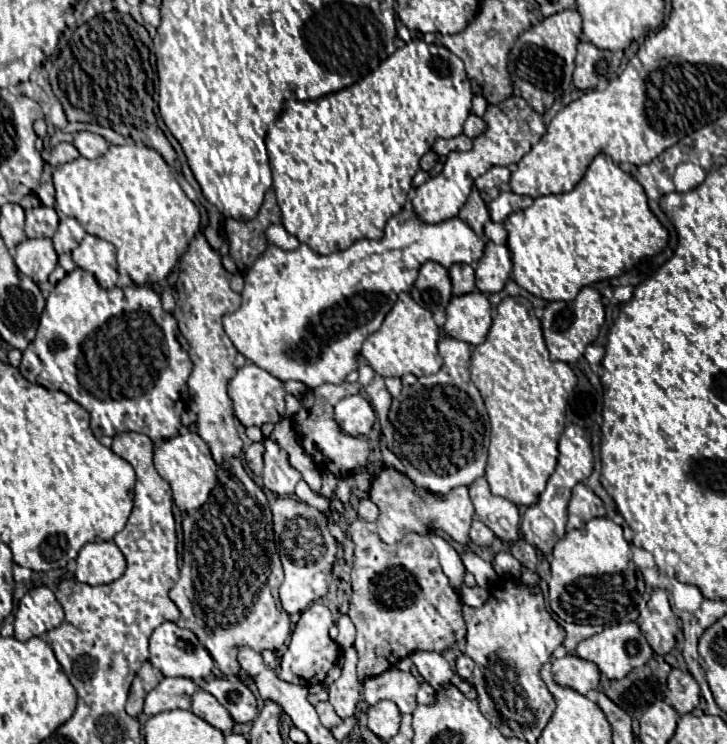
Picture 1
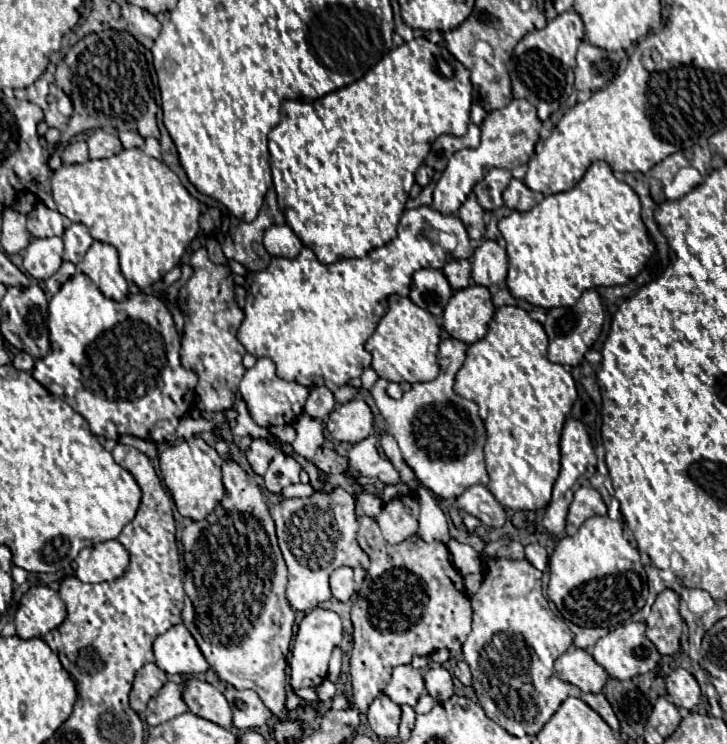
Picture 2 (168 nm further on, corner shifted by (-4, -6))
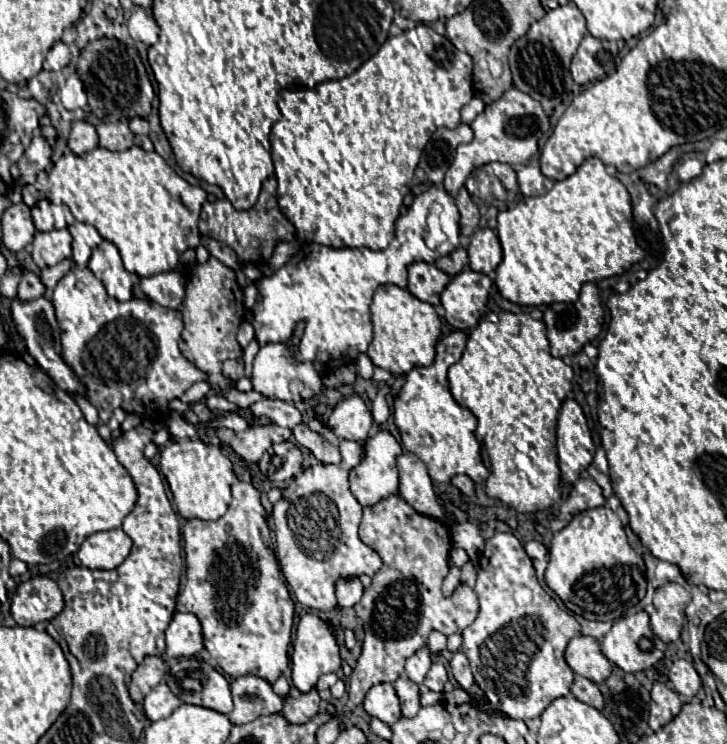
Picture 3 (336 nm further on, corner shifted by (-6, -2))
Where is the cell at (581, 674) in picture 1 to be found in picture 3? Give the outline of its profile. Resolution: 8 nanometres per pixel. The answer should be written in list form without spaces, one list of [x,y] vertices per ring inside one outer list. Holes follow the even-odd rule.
[[[576,635],[566,649],[566,663],[570,669],[594,683],[602,683],[612,673],[612,663],[602,655],[600,643],[594,637]]]

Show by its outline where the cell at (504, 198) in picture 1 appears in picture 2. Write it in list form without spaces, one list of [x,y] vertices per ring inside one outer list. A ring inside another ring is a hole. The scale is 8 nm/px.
[[[512,179],[508,189],[502,193],[504,199],[504,207],[514,209],[514,211],[530,211],[532,207],[536,207],[544,197],[536,191],[530,191],[522,181]]]

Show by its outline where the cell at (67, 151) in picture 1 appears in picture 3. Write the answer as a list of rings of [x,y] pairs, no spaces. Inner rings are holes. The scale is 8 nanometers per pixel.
[[[74,121],[70,137],[68,137],[68,147],[76,155],[82,155],[86,151],[96,149],[98,147],[98,133],[96,133],[94,125],[88,121]]]

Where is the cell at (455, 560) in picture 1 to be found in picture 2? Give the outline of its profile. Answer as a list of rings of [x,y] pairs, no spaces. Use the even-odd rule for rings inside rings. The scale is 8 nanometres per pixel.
[[[418,489],[416,491],[420,499],[420,527],[418,527],[418,537],[422,537],[426,543],[440,541],[444,545],[450,543],[450,533],[448,533],[448,521],[444,511],[438,507],[434,501],[432,493],[428,489]]]

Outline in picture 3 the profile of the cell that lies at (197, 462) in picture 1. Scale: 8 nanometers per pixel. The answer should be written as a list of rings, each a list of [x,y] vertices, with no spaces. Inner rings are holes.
[[[200,439],[172,441],[160,453],[160,471],[166,477],[178,513],[184,519],[220,519],[230,503],[230,487],[236,481],[232,461],[220,451],[220,446]]]

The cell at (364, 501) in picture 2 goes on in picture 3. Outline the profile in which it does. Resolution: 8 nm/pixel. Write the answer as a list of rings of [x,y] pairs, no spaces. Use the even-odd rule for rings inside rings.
[[[376,431],[376,435],[370,435],[364,441],[364,453],[362,461],[350,471],[350,491],[358,499],[362,507],[378,503],[382,497],[394,495],[398,491],[400,479],[398,479],[398,469],[396,469],[396,457],[402,453],[400,443],[392,437],[390,431]]]

